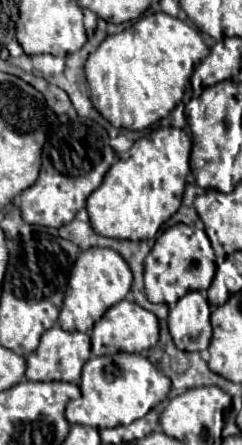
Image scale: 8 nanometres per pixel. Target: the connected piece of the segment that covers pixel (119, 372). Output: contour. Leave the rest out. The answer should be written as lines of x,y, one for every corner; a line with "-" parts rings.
116,353
106,357
88,359
82,369
80,381
82,397
66,405
66,419
72,425
90,425
96,429
130,425
144,417
150,409
162,403
170,391
170,379
144,355

